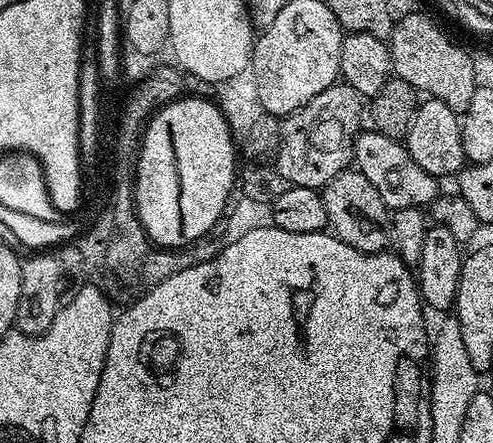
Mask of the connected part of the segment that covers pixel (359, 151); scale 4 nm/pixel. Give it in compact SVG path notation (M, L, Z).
M366 129L359 132L354 141L354 160L355 166L361 174L368 179L368 183L376 188L380 194L380 199L384 200L386 208L391 212L406 208L421 208L434 201L440 194L439 180L429 175L407 151L405 144L375 129Z

